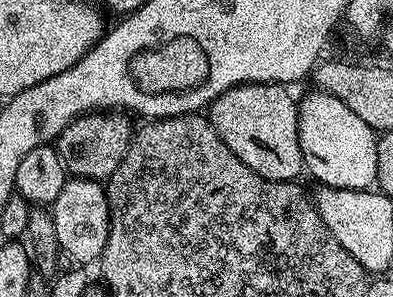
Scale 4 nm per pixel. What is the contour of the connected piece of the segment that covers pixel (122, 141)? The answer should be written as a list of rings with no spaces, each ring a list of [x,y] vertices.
[[[90,113],[81,116],[57,140],[57,156],[61,158],[66,172],[78,179],[96,179],[107,181],[115,169],[119,169],[119,161],[129,148],[129,141],[133,137],[134,124],[129,124],[130,116],[125,113]]]

